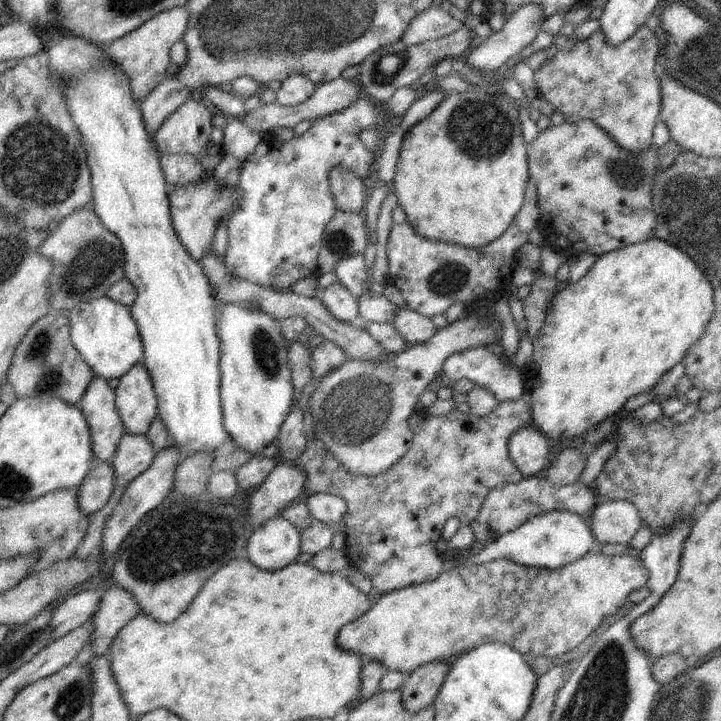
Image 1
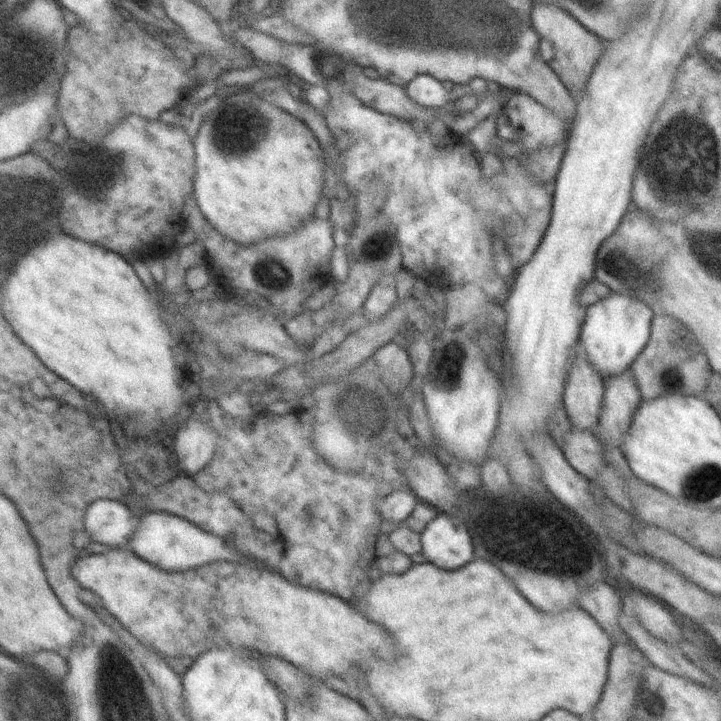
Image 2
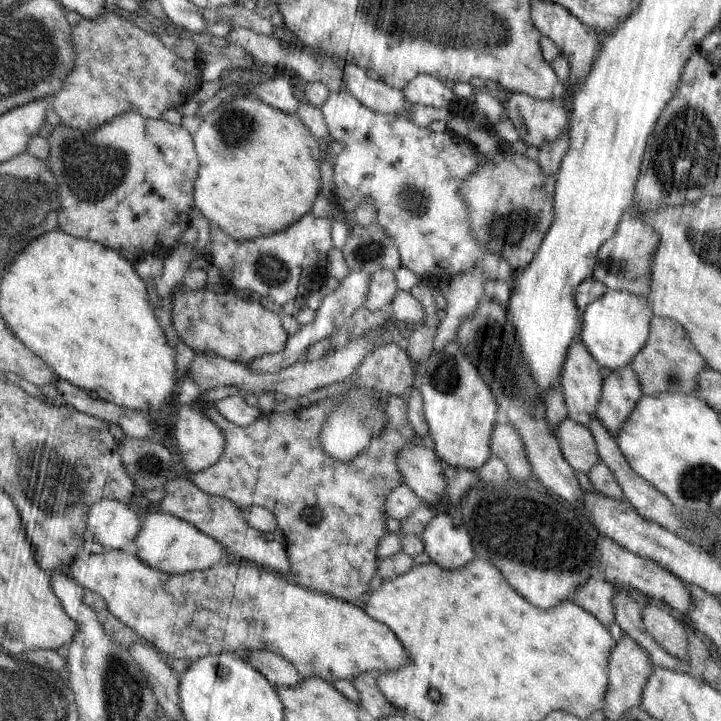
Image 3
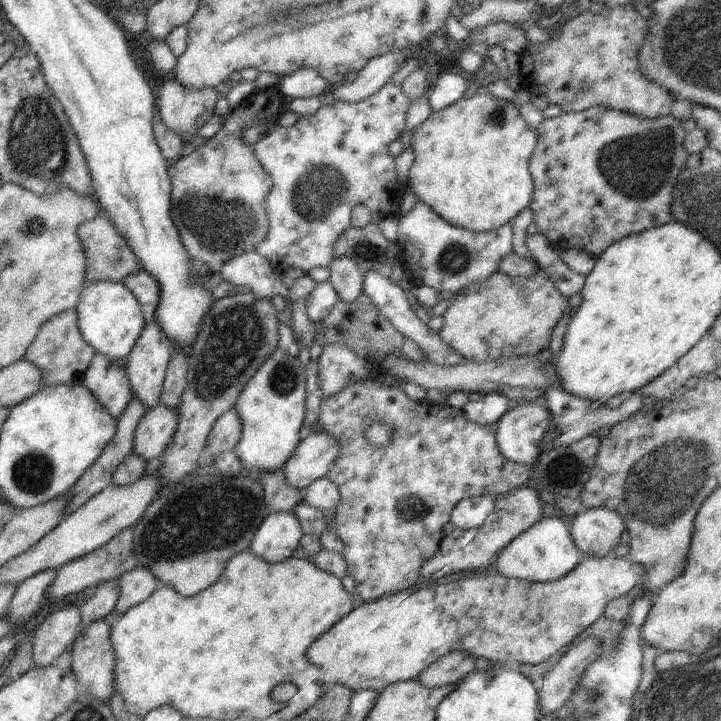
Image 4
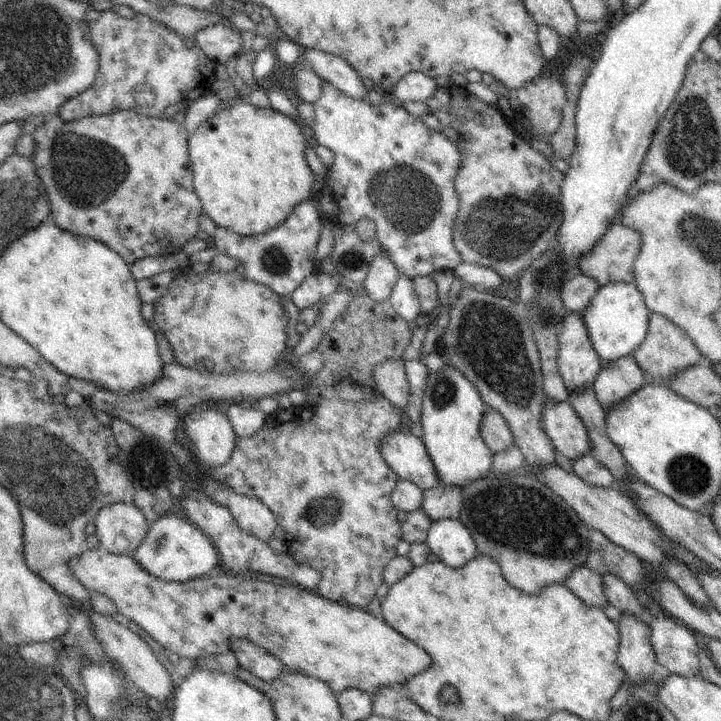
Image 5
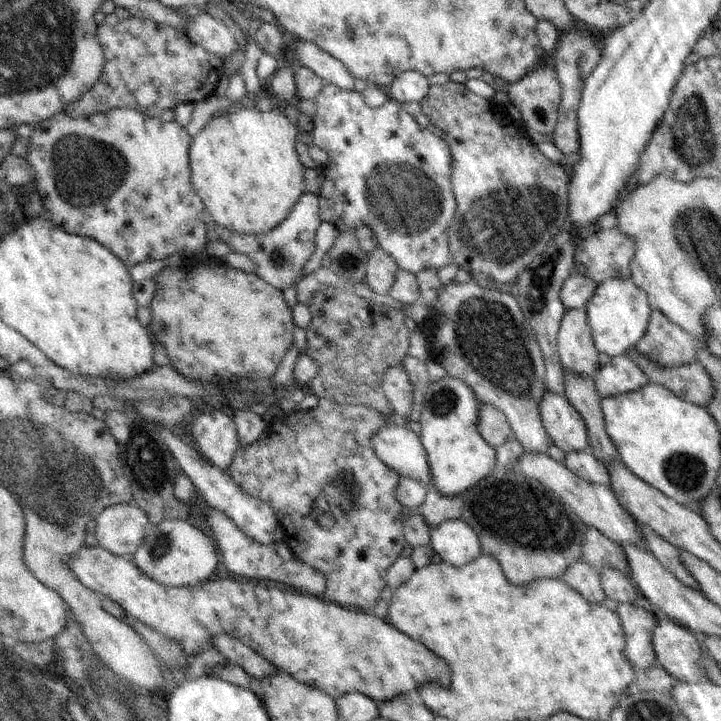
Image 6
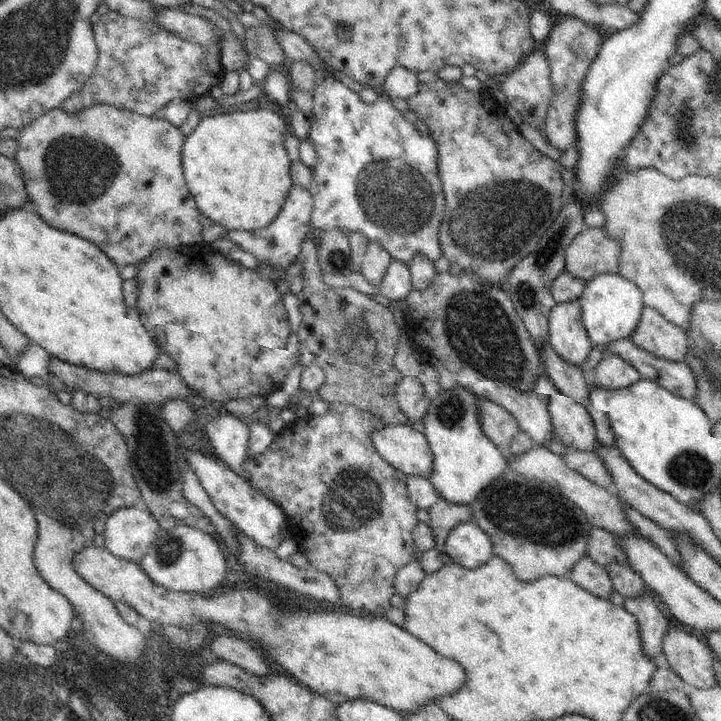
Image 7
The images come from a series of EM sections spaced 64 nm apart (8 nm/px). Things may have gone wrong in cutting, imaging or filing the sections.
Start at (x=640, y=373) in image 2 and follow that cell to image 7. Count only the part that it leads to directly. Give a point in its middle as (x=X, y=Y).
(x=656, y=335)

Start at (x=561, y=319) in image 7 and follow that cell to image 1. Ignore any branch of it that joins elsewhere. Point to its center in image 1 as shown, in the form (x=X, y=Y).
(x=135, y=401)

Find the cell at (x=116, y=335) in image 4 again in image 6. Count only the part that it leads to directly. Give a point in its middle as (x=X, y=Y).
(x=619, y=313)

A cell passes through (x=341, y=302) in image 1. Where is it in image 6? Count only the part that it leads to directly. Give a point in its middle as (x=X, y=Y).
(x=382, y=269)

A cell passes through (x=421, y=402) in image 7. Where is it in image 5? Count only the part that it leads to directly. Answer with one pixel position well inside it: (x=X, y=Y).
(x=393, y=383)

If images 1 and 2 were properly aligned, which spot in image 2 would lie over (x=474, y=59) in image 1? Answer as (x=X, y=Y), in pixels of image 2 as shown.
(x=246, y=59)

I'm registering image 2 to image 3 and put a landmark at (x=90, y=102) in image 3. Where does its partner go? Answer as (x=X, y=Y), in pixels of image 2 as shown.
(x=90, y=102)

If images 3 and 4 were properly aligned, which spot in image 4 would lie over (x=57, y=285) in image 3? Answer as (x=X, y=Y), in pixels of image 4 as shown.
(x=669, y=280)

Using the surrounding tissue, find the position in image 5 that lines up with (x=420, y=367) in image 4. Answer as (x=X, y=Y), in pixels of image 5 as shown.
(x=306, y=372)

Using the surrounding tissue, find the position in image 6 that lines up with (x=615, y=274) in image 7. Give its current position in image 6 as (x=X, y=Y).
(x=623, y=276)

